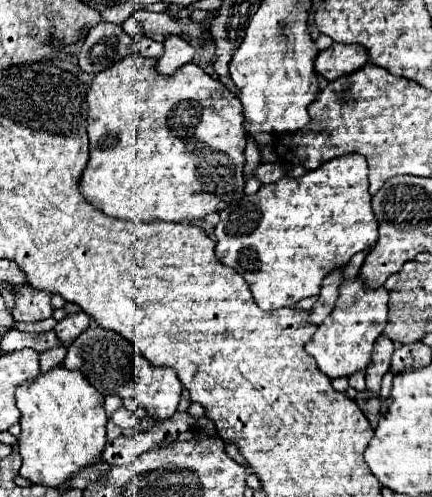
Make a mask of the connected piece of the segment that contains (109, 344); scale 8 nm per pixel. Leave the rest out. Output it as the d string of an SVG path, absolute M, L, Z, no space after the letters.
M90 324L68 346L68 356L64 358L64 366L68 370L80 370L86 376L86 380L92 382L92 386L102 392L102 396L110 396L110 394L116 394L120 398L132 396L138 400L140 406L146 406L152 412L152 416L156 416L160 420L172 418L172 414L176 412L176 406L180 402L182 386L172 368L152 366L118 332L104 330L98 324Z

